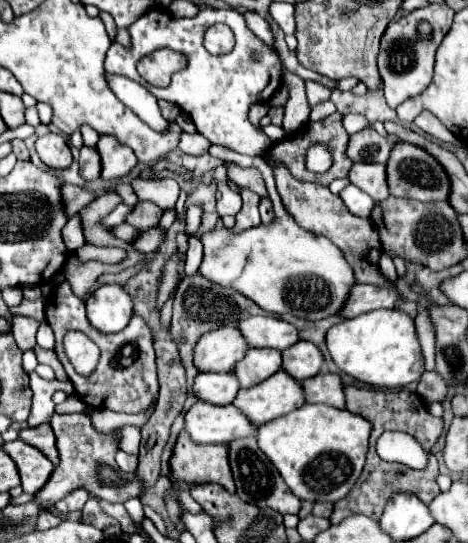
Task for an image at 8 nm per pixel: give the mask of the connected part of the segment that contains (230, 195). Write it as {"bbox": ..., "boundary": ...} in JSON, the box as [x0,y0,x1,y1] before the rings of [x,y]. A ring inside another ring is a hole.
{"bbox":[217,181,241,217],"boundary":[[[223,181],[221,187],[217,187],[217,189],[219,189],[221,195],[223,195],[223,197],[217,201],[217,213],[219,213],[219,217],[237,215],[239,209],[241,209],[241,195],[233,193],[233,191],[227,187],[225,181]]]}

